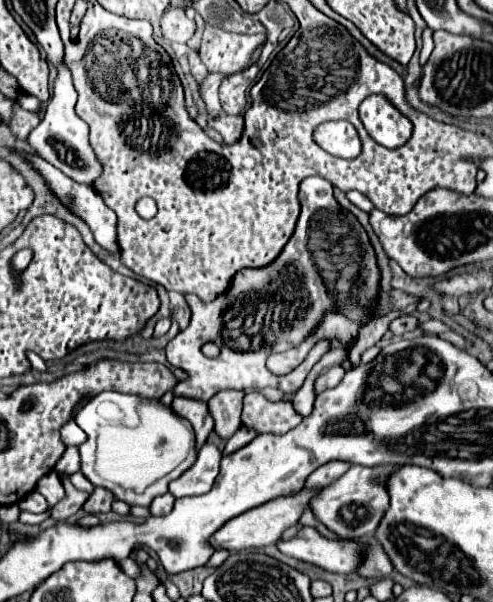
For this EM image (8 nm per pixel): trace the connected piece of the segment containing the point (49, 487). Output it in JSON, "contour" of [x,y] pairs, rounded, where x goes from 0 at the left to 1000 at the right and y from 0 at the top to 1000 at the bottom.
{"contour":[[[103,782],[87,796],[79,796],[71,814],[95,829],[99,842],[108,842],[120,829],[128,829],[128,806],[124,806],[124,796],[116,792],[112,782]]]}

